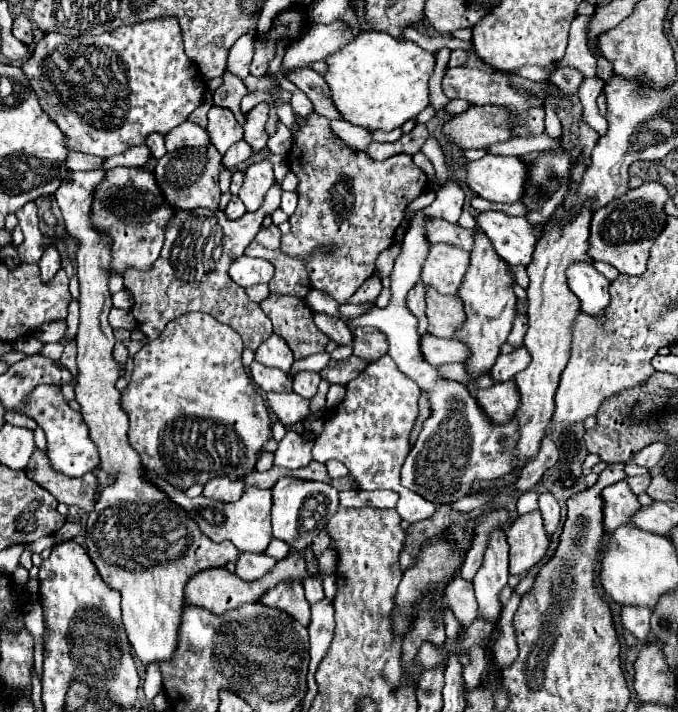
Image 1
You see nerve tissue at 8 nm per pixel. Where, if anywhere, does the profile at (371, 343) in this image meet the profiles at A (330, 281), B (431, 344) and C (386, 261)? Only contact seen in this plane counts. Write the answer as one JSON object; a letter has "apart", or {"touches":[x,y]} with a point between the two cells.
{"A":"apart","B":"apart","C":"apart"}

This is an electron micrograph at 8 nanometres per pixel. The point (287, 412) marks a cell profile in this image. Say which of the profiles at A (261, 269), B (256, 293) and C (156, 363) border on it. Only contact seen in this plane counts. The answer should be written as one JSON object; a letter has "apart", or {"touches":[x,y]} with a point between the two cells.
{"A":"apart","B":"apart","C":{"touches":[267,404]}}

